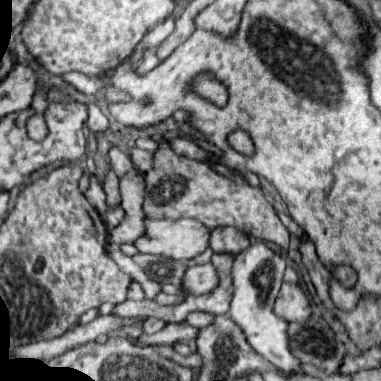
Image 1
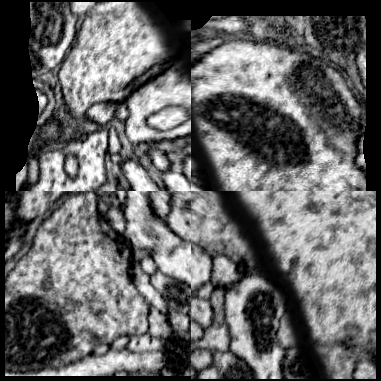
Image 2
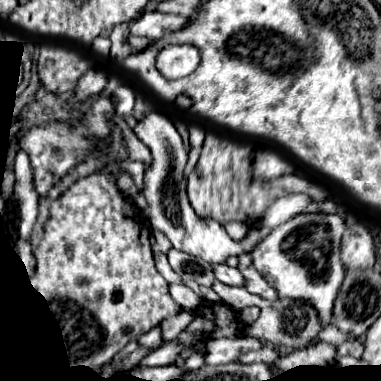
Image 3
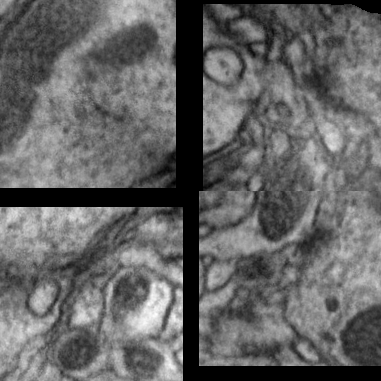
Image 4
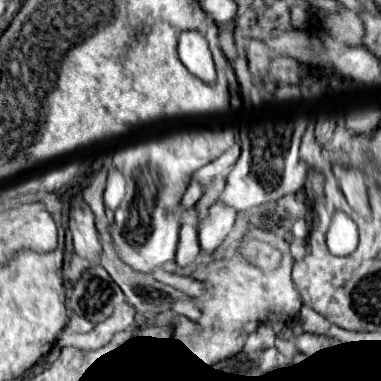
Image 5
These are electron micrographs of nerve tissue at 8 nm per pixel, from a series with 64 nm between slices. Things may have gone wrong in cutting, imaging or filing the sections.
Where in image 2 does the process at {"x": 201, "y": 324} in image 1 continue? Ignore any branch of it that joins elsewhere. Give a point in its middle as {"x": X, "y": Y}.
{"x": 198, "y": 360}

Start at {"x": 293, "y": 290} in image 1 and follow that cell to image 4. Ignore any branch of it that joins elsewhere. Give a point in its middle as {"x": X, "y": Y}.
{"x": 87, "y": 309}

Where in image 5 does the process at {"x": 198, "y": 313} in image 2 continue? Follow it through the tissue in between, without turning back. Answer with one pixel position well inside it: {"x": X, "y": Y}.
{"x": 212, "y": 229}

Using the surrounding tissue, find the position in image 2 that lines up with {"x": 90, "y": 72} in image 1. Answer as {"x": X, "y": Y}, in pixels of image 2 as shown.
{"x": 114, "y": 97}

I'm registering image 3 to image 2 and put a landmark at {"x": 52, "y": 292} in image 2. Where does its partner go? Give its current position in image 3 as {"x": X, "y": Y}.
{"x": 78, "y": 283}

